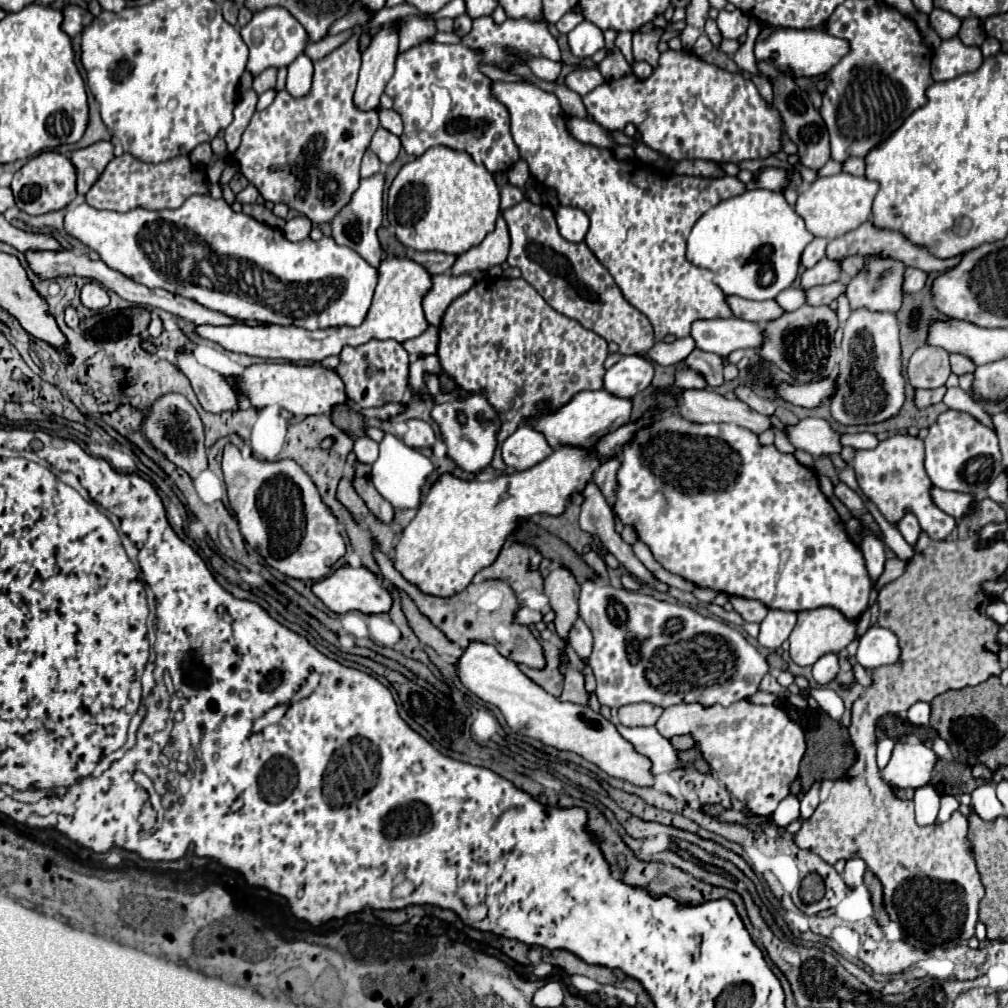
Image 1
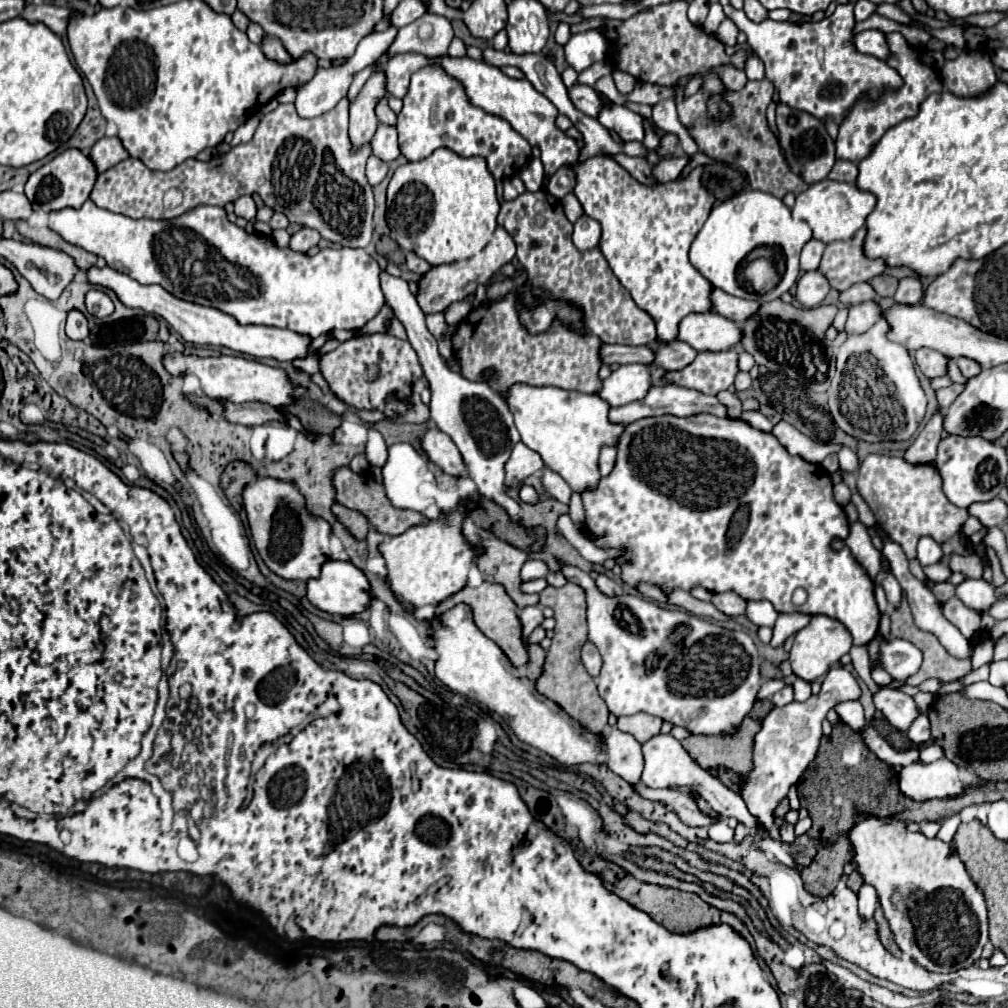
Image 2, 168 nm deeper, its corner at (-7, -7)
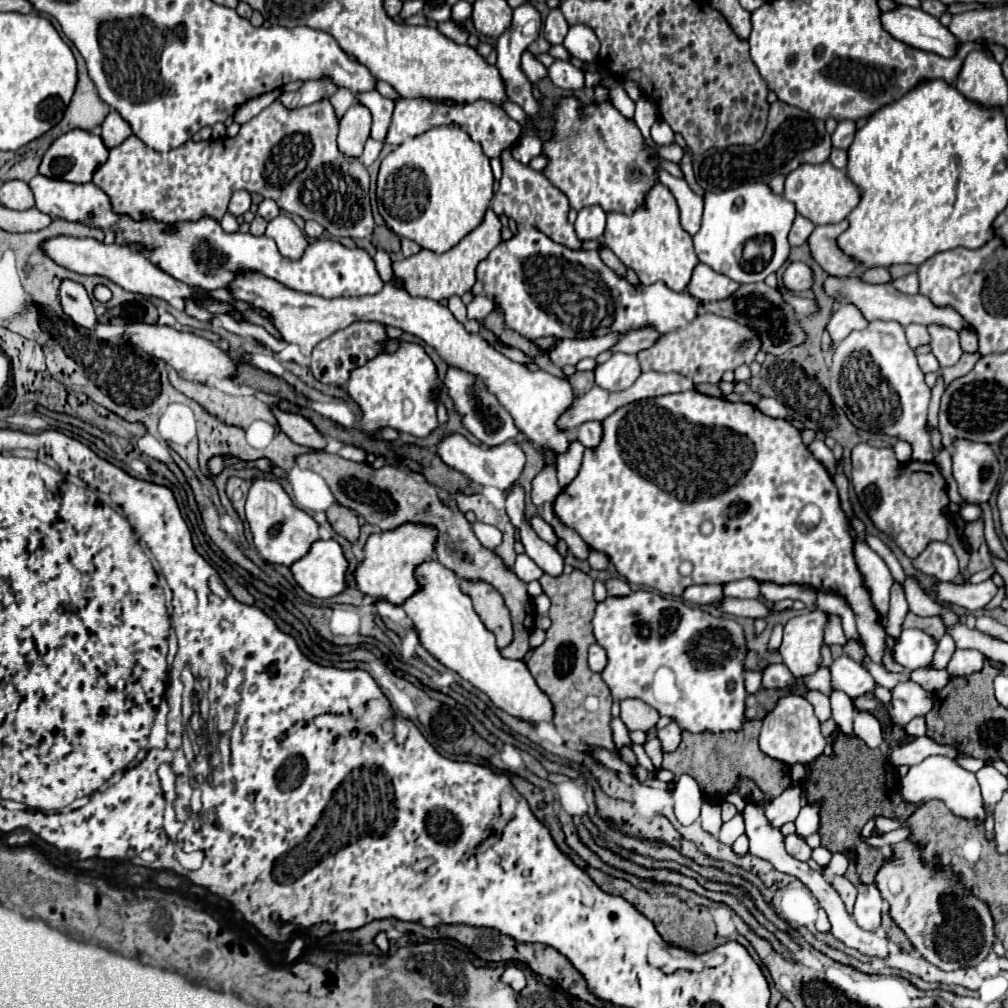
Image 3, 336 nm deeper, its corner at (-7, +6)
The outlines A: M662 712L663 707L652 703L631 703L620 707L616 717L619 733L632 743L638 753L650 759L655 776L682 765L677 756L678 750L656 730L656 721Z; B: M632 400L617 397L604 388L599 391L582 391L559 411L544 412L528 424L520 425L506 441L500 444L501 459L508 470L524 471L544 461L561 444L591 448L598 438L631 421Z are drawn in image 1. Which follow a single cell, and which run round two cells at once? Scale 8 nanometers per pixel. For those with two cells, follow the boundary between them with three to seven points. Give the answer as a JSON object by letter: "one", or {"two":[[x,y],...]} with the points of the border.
{"A":{"two":[[617,723],[631,727],[640,725],[654,726]]},"B":{"two":[[527,424],[539,430],[554,448]]}}

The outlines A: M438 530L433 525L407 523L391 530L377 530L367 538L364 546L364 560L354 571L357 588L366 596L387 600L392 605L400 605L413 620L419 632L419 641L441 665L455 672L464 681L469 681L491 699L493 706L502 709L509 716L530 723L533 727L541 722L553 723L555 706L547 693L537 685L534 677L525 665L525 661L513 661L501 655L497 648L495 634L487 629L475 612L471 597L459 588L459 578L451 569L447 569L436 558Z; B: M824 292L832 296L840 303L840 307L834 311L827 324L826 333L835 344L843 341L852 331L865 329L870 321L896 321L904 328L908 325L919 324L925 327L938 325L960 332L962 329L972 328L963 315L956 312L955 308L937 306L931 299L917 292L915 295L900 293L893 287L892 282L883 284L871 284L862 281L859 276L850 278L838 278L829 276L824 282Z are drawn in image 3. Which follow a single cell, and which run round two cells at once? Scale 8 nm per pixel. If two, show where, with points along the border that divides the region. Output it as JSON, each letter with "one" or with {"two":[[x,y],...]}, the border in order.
{"A":{"two":[[436,559],[423,562],[414,571],[419,583],[418,590],[400,605]]},"B":{"two":[[840,303],[852,303],[868,321]]}}

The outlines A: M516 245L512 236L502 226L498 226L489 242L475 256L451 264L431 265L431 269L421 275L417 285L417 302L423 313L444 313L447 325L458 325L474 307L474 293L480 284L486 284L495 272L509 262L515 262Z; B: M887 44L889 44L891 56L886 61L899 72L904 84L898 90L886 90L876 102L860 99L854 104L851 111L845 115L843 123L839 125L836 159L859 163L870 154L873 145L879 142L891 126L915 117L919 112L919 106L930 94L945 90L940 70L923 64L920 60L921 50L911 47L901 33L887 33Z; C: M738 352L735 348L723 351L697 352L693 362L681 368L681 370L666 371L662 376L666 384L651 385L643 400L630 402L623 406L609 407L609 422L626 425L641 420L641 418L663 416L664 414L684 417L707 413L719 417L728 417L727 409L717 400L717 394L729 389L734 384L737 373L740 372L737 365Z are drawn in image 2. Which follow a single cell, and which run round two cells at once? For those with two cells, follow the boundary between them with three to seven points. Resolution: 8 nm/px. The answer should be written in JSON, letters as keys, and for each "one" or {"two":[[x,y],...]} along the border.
{"A":{"two":[[473,295],[471,294],[464,300],[454,302],[444,313]]},"B":"one","C":{"two":[[666,382],[690,387],[716,397]]}}

